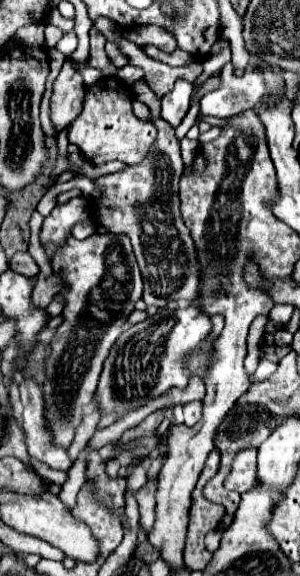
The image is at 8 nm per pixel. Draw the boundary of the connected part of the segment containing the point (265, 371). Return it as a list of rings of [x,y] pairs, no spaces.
[[[260,359],[256,373],[250,375],[250,381],[252,381],[252,383],[260,383],[260,381],[268,379],[274,371],[276,371],[276,363],[272,363],[272,361],[268,361],[268,359]]]

